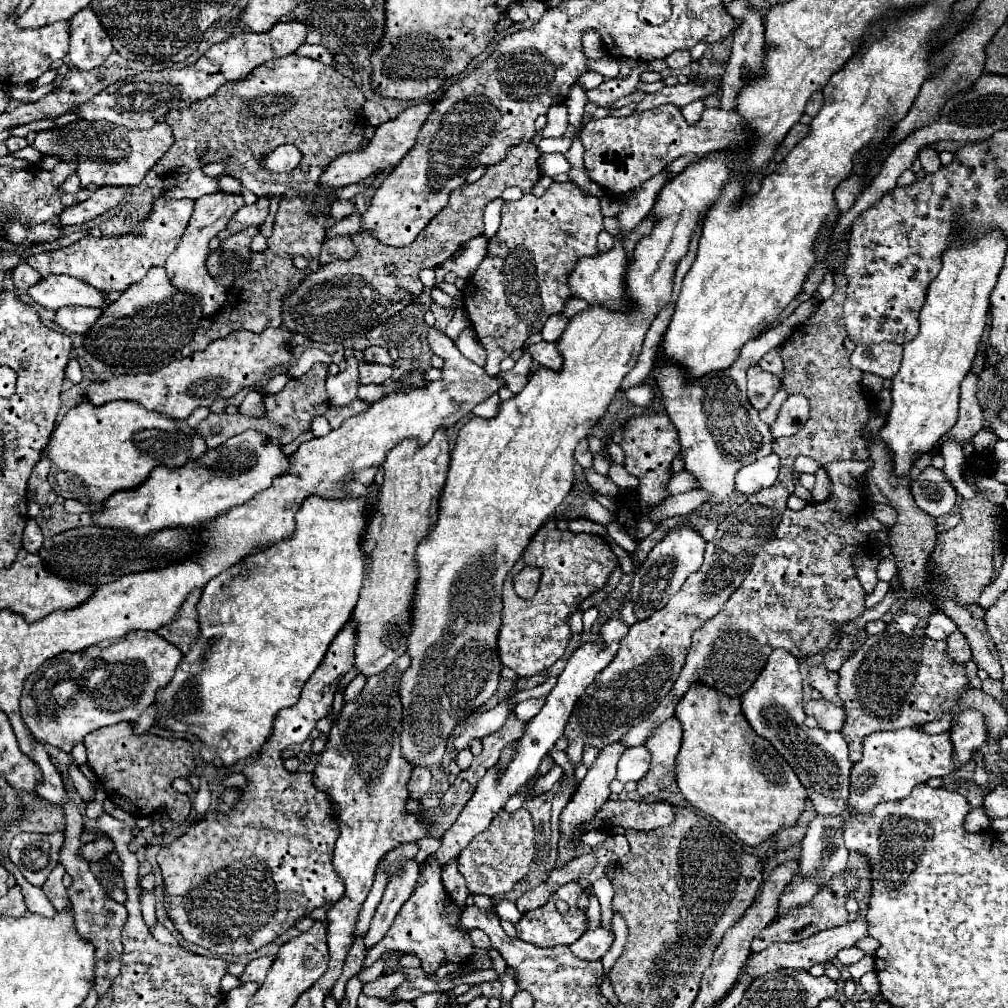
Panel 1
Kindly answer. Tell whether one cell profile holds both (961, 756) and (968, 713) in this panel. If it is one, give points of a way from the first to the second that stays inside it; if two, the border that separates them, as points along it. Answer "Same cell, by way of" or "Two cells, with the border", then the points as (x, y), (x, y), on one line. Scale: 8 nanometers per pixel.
Same cell, by way of (959, 751), (977, 736)

